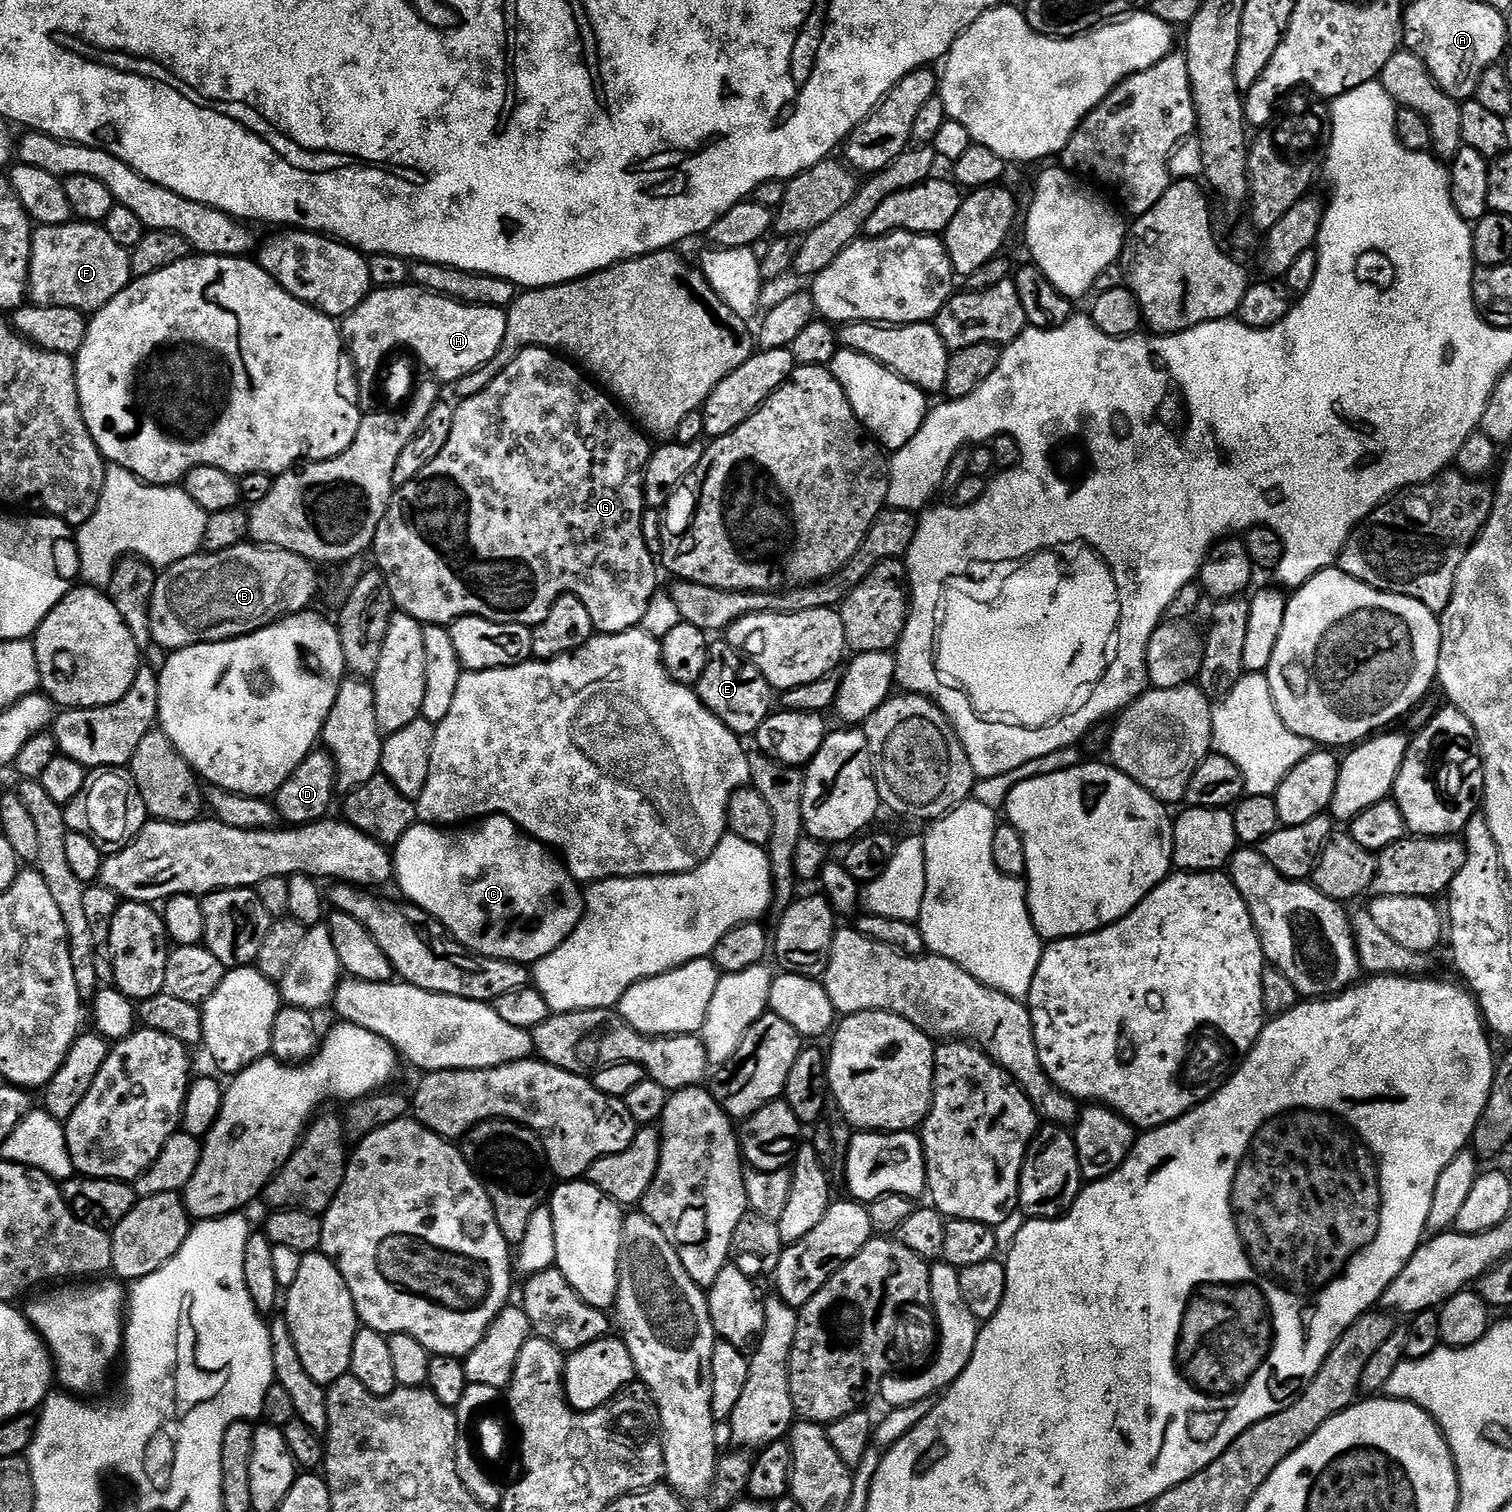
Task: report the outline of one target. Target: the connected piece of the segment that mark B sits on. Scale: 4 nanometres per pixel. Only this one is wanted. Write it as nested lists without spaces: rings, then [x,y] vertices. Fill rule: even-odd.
[[[245,542],[221,552],[201,550],[194,556],[174,562],[157,575],[150,603],[152,639],[167,650],[175,650],[249,636],[267,624],[305,611],[316,596],[315,571],[312,561],[304,560],[298,554],[255,542]]]

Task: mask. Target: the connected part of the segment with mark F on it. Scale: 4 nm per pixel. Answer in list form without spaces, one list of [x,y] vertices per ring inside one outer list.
[[[69,222],[37,227],[32,234],[28,294],[38,306],[66,306],[94,314],[132,283],[129,249],[118,246],[100,224]]]

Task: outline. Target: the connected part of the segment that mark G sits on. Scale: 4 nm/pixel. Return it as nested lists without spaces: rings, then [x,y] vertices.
[[[524,348],[513,358],[510,366],[506,366],[502,374],[498,374],[498,378],[494,378],[494,382],[482,390],[482,394],[474,394],[474,398],[459,401],[455,410],[450,442],[446,442],[442,454],[438,454],[438,458],[434,458],[434,462],[430,462],[422,474],[406,482],[404,488],[395,489],[376,531],[375,567],[390,586],[393,605],[425,626],[448,626],[461,616],[481,616],[503,624],[535,626],[542,622],[542,618],[546,618],[546,614],[550,614],[550,606],[554,606],[558,597],[573,592],[582,598],[582,602],[586,602],[586,610],[590,610],[590,618],[597,633],[609,636],[641,627],[646,606],[650,606],[650,598],[658,591],[658,560],[646,546],[646,538],[642,534],[646,511],[644,468],[654,451],[653,445],[648,445],[649,437],[625,415],[620,404],[603,387],[593,383],[571,359],[553,352],[551,348]]]

